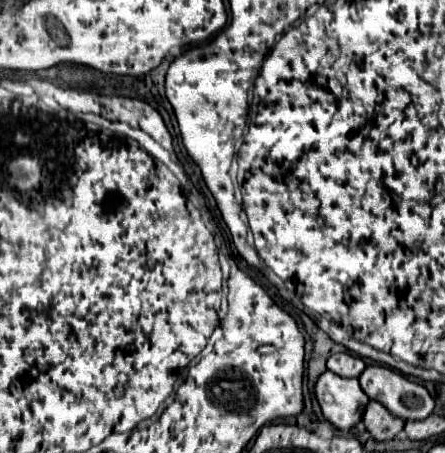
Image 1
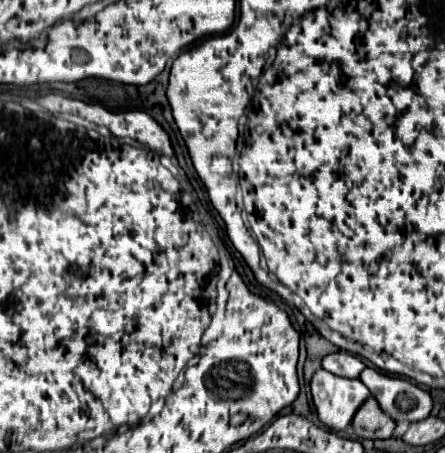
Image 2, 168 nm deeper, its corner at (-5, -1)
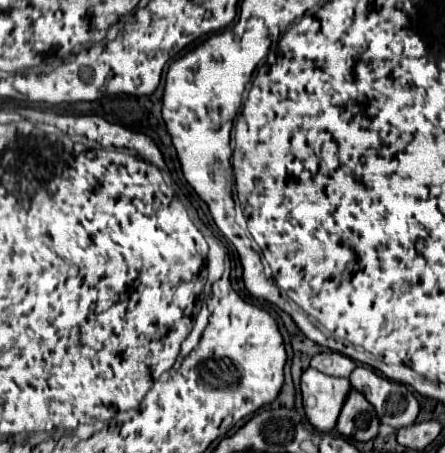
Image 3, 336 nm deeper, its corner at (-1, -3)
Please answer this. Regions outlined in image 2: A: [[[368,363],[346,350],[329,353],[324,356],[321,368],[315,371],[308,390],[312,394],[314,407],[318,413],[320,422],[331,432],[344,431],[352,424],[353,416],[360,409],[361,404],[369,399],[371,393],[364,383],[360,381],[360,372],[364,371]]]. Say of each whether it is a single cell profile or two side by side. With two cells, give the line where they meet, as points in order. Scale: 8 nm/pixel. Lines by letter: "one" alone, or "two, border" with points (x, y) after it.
A: two, border (321, 368), (339, 376), (358, 378)

